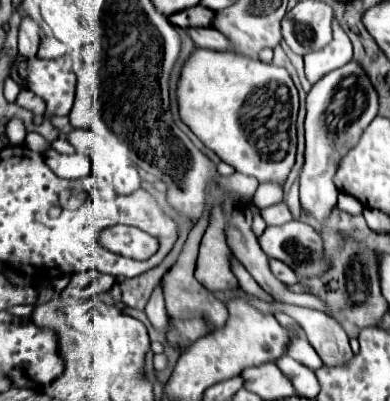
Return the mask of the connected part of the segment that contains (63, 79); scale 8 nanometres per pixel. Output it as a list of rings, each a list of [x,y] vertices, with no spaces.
[[[31,59],[29,61],[29,89],[45,99],[47,115],[67,115],[75,99],[75,73],[71,69],[71,59]]]

